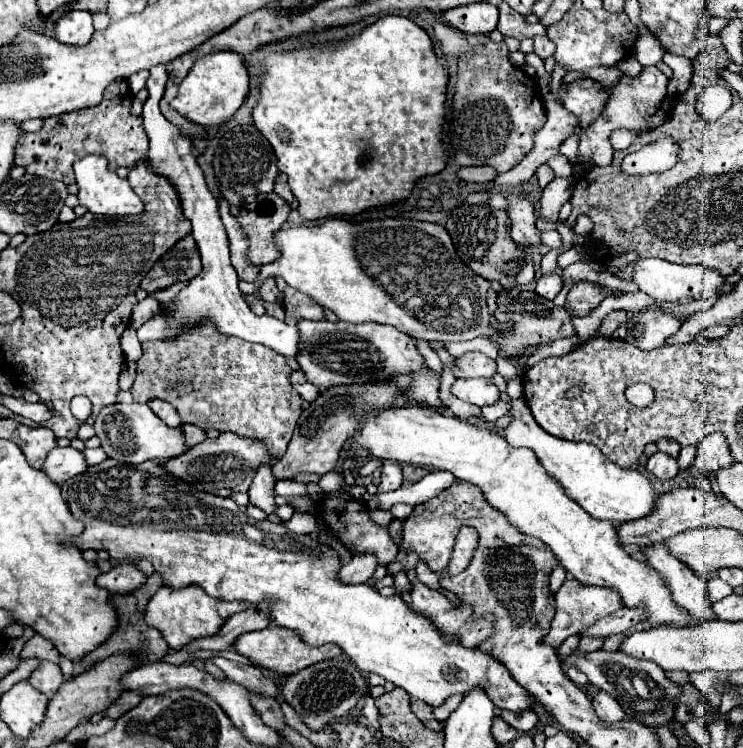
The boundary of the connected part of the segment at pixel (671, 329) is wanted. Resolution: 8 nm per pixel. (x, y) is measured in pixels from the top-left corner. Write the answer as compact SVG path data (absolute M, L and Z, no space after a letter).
M650 309L650 311L634 313L626 323L628 327L626 341L632 343L634 347L640 347L642 351L648 351L664 345L666 339L680 329L680 325L682 325L680 319L662 311Z

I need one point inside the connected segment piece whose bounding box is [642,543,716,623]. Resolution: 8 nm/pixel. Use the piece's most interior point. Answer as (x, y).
(688, 590)

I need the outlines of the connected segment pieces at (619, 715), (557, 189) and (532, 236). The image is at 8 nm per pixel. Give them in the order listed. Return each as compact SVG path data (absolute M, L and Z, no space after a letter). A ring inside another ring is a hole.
M596 689L596 693L592 695L592 705L596 709L596 715L602 719L602 721L620 721L624 719L624 711L622 707L616 703L616 699L612 699L604 689Z
M554 179L542 191L538 215L552 221L552 223L556 223L560 207L566 201L570 201L570 197L572 197L572 179Z
M508 195L508 217L510 217L510 235L512 239L516 239L516 243L520 245L538 245L538 231L536 231L536 215L534 215L534 207L528 199L524 199L522 195Z

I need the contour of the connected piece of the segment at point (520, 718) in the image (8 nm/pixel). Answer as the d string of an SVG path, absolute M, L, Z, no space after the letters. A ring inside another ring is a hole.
M524 709L524 711L500 711L500 717L508 723L508 725L512 725L514 729L518 729L518 731L530 731L534 725L536 725L536 721L538 721L538 717L536 717L536 713L532 711L532 709Z

